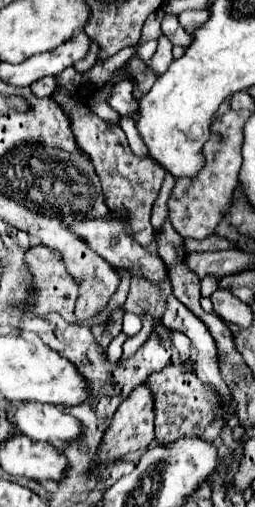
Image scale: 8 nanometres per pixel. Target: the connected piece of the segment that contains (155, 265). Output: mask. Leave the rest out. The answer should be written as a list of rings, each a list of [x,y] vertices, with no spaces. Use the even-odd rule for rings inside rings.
[[[109,215],[101,221],[75,221],[69,225],[69,231],[73,231],[79,239],[83,239],[99,257],[103,257],[107,263],[111,263],[111,267],[125,269],[131,277],[147,279],[153,285],[159,285],[165,279],[169,279],[167,267],[161,267],[165,263],[157,255],[157,251],[141,247],[135,241],[129,241],[129,237],[125,237],[125,233],[121,233],[121,225],[117,225],[117,221],[113,221],[113,217],[109,217]]]

